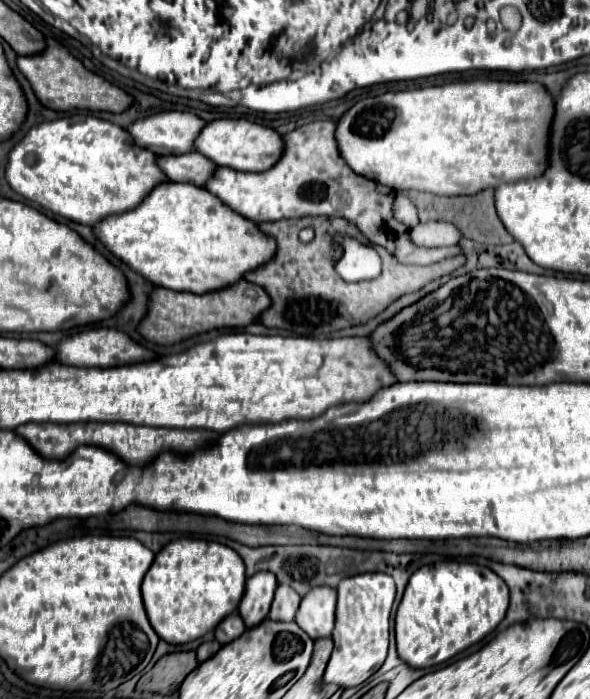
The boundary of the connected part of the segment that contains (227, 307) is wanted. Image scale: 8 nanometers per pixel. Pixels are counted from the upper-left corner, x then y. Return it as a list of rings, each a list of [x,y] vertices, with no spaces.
[[[238,280],[232,286],[208,292],[208,294],[192,294],[192,292],[174,292],[168,288],[154,288],[150,292],[148,312],[138,324],[138,334],[154,344],[174,344],[188,336],[222,328],[222,326],[248,326],[256,322],[258,314],[270,306],[268,294],[258,286],[246,280]]]

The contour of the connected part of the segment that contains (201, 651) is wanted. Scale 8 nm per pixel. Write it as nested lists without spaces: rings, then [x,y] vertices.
[[[212,640],[212,642],[202,642],[202,644],[198,646],[198,650],[196,650],[196,654],[198,654],[198,662],[208,660],[208,658],[214,656],[218,650],[220,650],[220,644],[218,644],[216,640]]]

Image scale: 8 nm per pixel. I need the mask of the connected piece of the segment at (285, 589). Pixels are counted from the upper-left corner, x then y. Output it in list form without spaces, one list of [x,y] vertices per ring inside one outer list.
[[[278,586],[268,618],[276,622],[292,622],[296,616],[298,604],[300,604],[300,596],[296,594],[296,590],[292,590],[290,586]]]

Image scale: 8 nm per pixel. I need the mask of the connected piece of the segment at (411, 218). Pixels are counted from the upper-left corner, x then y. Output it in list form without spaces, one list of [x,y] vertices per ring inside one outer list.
[[[398,194],[394,200],[394,206],[392,206],[392,212],[394,212],[394,218],[398,222],[402,222],[404,226],[408,226],[410,230],[418,224],[418,208],[408,196]]]

